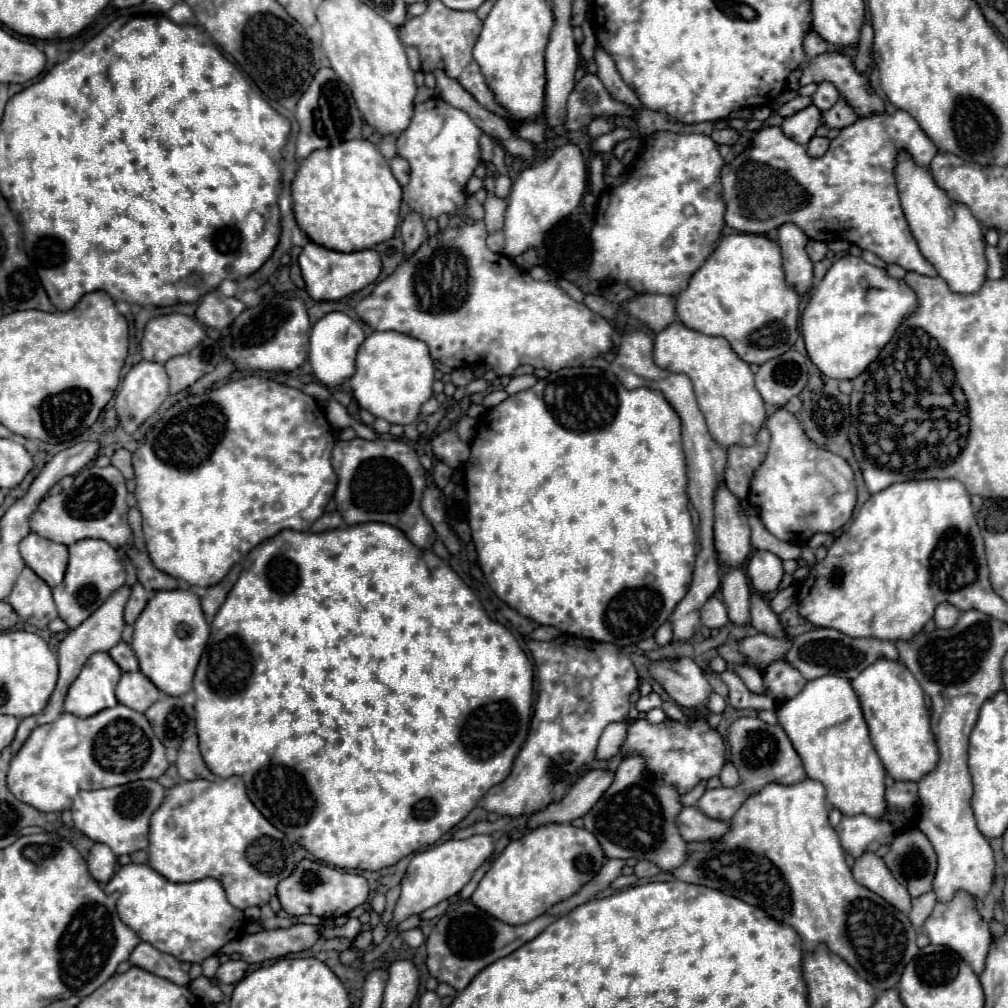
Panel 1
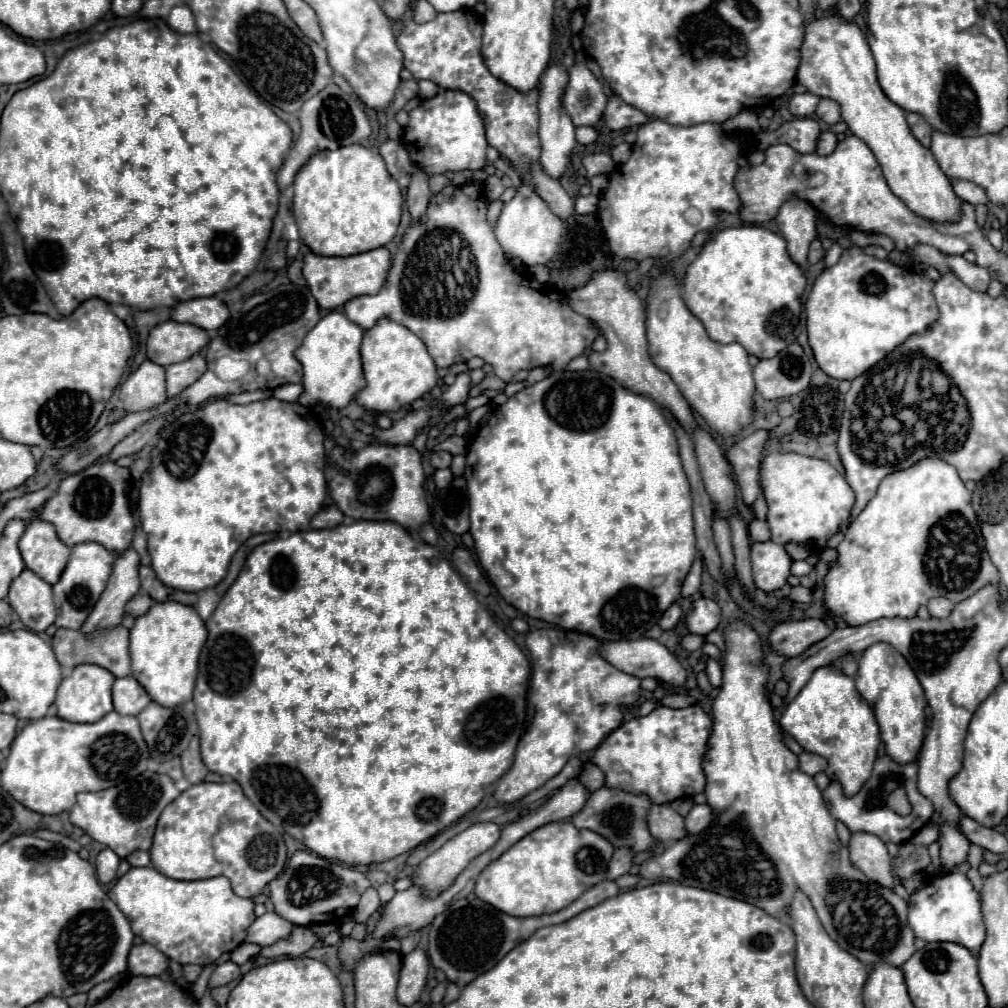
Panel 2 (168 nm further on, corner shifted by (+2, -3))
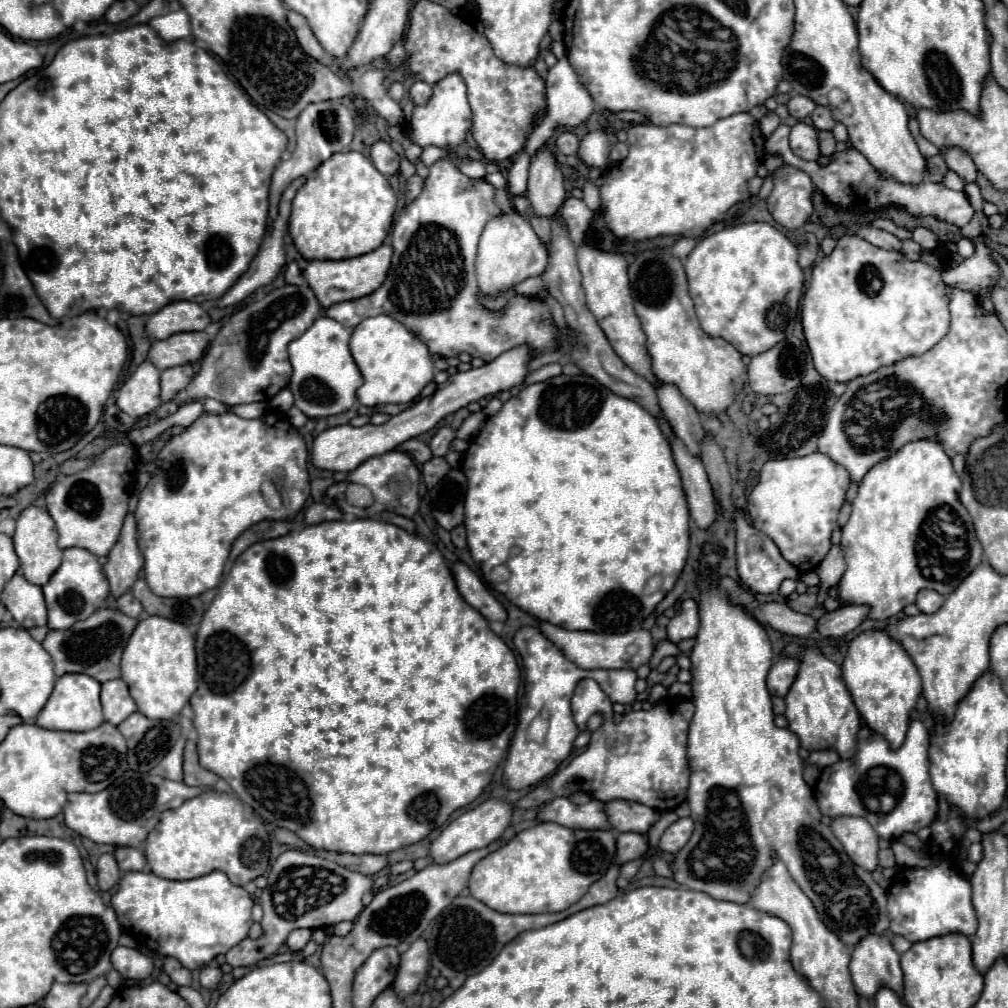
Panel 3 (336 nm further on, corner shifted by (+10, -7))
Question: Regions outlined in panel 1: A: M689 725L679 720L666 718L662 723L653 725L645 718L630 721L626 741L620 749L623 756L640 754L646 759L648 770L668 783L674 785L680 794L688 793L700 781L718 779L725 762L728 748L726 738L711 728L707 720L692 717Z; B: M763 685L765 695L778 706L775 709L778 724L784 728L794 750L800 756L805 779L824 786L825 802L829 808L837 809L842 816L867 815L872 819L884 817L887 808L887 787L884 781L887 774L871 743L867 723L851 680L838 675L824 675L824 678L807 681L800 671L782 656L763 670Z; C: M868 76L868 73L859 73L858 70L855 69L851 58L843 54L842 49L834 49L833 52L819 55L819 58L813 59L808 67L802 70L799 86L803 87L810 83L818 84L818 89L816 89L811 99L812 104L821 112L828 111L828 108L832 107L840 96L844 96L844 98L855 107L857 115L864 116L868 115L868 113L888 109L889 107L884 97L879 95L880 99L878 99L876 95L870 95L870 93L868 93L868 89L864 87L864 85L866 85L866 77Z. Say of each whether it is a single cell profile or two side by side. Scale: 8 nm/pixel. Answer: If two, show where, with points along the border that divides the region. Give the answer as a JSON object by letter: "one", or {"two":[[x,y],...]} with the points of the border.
{"A":"one","B":{"two":[[807,681],[794,697],[789,697],[777,705]]},"C":{"two":[[817,83],[822,80],[829,80],[841,95]]}}

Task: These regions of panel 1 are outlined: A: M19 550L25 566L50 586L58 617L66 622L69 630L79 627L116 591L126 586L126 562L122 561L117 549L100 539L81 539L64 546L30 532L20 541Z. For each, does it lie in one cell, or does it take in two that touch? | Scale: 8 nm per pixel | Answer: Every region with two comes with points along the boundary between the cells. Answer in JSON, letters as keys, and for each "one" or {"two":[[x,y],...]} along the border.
{"A":{"two":[[67,546],[68,559],[63,579],[51,589]]}}

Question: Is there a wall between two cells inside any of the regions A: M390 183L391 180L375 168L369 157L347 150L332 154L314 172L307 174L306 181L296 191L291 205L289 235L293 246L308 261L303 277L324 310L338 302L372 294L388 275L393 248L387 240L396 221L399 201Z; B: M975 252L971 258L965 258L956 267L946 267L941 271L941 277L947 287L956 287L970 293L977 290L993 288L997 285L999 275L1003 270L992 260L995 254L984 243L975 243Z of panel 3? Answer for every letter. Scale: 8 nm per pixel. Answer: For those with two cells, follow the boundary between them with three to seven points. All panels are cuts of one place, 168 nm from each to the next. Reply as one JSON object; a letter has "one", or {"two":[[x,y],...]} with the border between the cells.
{"A":{"two":[[386,242],[353,257],[308,261]]},"B":"one"}

